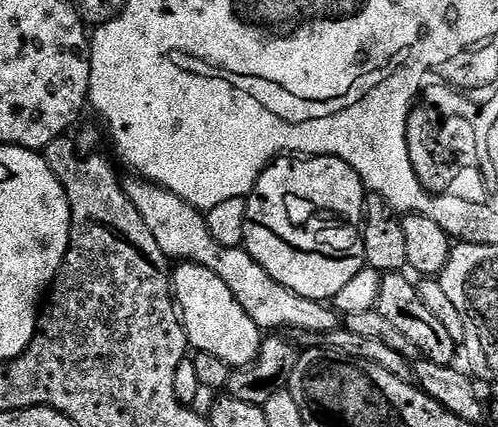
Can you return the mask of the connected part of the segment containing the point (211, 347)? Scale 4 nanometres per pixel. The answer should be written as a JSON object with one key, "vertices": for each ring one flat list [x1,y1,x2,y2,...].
{"vertices":[[192,262,179,264,172,269,172,292,193,350,216,355,233,367,249,365,260,354,263,332,246,314,225,281,209,268]]}

